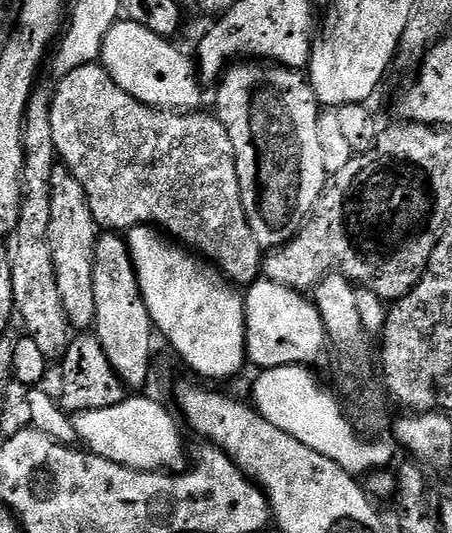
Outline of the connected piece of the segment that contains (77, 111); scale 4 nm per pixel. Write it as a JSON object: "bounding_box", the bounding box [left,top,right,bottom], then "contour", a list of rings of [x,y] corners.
{"bounding_box":[50,63,264,284],"contour":[[[98,63],[84,65],[63,76],[58,83],[58,92],[53,92],[50,104],[54,150],[57,158],[84,185],[92,217],[99,228],[110,233],[126,233],[132,227],[143,225],[165,228],[179,244],[205,257],[217,270],[219,267],[223,271],[219,272],[231,284],[257,283],[262,275],[264,248],[256,241],[252,225],[248,225],[240,181],[236,177],[232,137],[228,137],[228,129],[217,114],[201,115],[203,112],[198,109],[179,113],[149,107],[124,93]]]}

